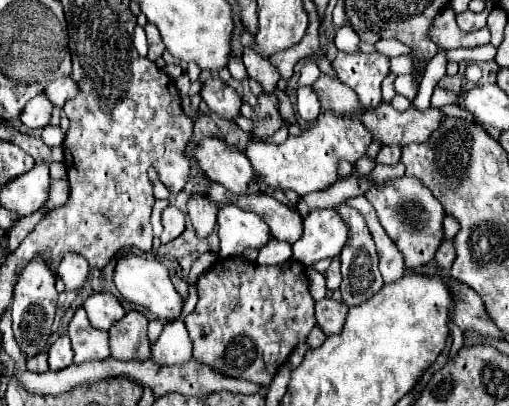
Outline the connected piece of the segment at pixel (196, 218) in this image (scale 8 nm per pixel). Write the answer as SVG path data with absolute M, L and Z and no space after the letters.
M194 193L194 195L190 195L190 199L186 203L186 209L188 209L190 221L196 229L196 235L200 239L206 239L212 233L214 225L216 225L218 205L214 201L210 201L206 195Z

